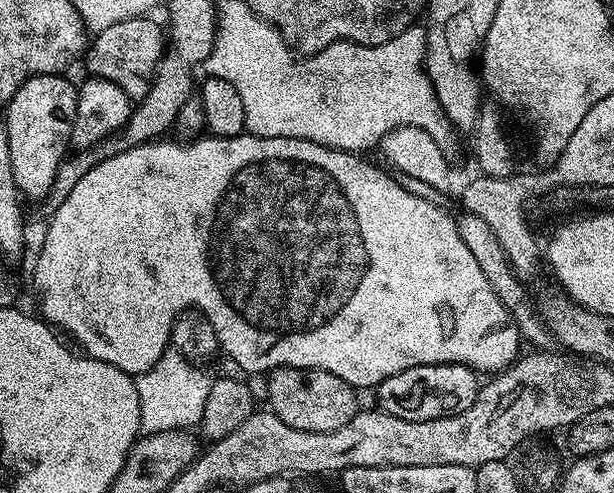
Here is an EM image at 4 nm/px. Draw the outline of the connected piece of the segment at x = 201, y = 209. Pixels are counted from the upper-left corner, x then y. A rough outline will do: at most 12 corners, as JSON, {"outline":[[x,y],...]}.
{"outline":[[308,139],[100,158],[42,318],[138,377],[198,308],[350,387],[520,358],[457,233]]}

